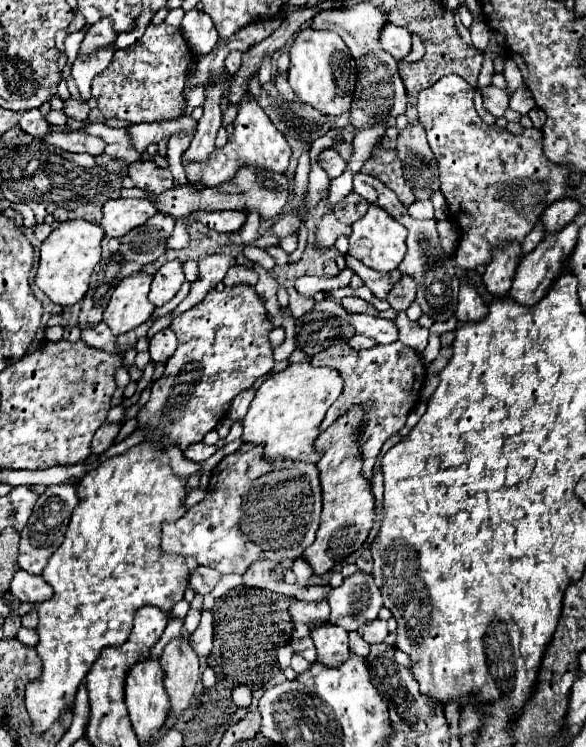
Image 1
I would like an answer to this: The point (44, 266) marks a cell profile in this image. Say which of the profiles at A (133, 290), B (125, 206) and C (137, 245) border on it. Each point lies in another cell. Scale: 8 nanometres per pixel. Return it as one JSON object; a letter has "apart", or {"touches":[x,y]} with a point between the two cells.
{"A":"apart","B":{"touches":[102,230]},"C":{"touches":[93,268]}}

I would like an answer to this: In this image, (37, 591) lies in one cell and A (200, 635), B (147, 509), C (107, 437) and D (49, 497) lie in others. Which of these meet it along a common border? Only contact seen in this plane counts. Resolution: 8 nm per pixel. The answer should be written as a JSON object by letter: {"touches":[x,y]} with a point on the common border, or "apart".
{"A":"apart","B":{"touches":[50,586]},"C":"apart","D":{"touches":[29,572]}}

